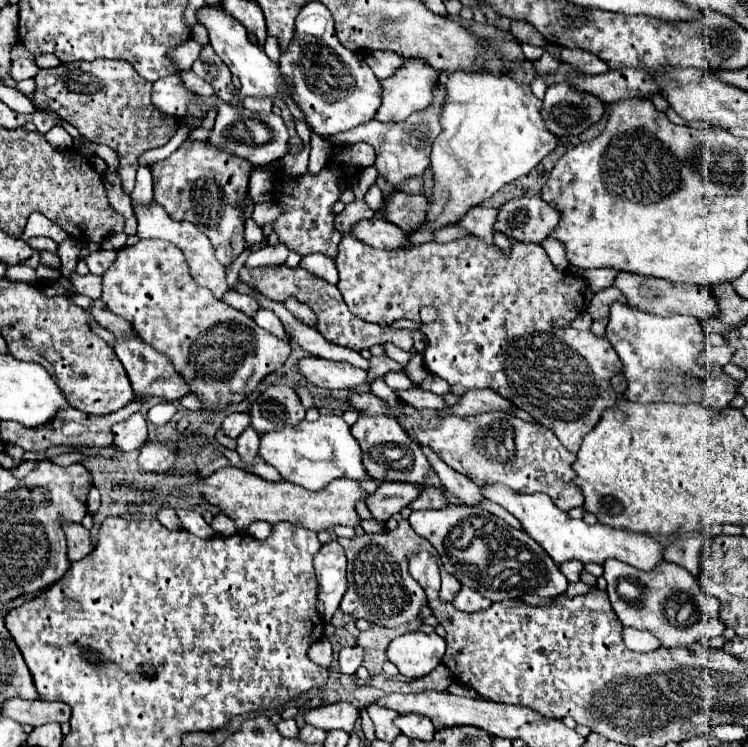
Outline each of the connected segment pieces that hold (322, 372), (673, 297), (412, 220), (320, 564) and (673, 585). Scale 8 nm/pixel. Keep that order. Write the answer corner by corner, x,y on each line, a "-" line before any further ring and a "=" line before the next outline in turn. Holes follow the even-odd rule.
312,355
298,361
298,371
308,383
324,389
346,389
366,383
364,369
344,361
328,361
=
618,273
614,287
618,287
630,305
636,305
636,309
646,309
646,313
670,317
670,315
692,315
698,321
710,321
718,313
718,305
712,297
712,291
708,287
700,285
686,285
686,283
672,283
666,279
656,277
644,277
636,273
=
394,191
382,201
384,219
398,225
404,231
414,231
426,221
428,201
424,195
408,195
404,191
=
330,541
316,553
314,569
320,585
316,609
322,619
330,623
342,601
342,595
346,593
346,555
338,541
=
608,559
604,563
604,579
608,581
608,597
610,603
618,615
618,619
626,627
636,627
636,629
646,629
652,631
662,647
676,647
676,645
692,645
704,637
716,637
722,635
724,625
718,617
720,601
712,595
702,593
698,587
698,581
692,573
682,569
680,565
662,561
652,569
650,573
640,571
632,565
626,565
622,561
-
620,579
628,579
640,589
640,595
636,599
624,599
618,591
616,585

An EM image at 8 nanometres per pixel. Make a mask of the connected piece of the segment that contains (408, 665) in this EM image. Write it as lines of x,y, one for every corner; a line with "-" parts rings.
416,631
392,639
386,649
386,657
398,667
398,671
404,677
420,679
428,675
436,665
440,665
444,649
446,643
440,635
436,633
424,635

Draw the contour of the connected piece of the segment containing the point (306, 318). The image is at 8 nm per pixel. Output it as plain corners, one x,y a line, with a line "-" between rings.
288,299
284,305
286,305
298,319
302,319
306,325
310,325
312,329
316,329
316,315
312,313
312,309
310,309
308,305
298,303
296,299

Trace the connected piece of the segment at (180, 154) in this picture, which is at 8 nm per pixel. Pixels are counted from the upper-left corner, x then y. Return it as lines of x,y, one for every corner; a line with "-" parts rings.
186,141
168,159
150,165
150,169
154,173
154,199
174,219
194,223
214,245
218,261
224,267
230,267
232,261
246,249
242,213
244,213
252,163
244,161
242,157
232,157
230,153
224,153
222,149
212,149
212,145
208,145
208,141

